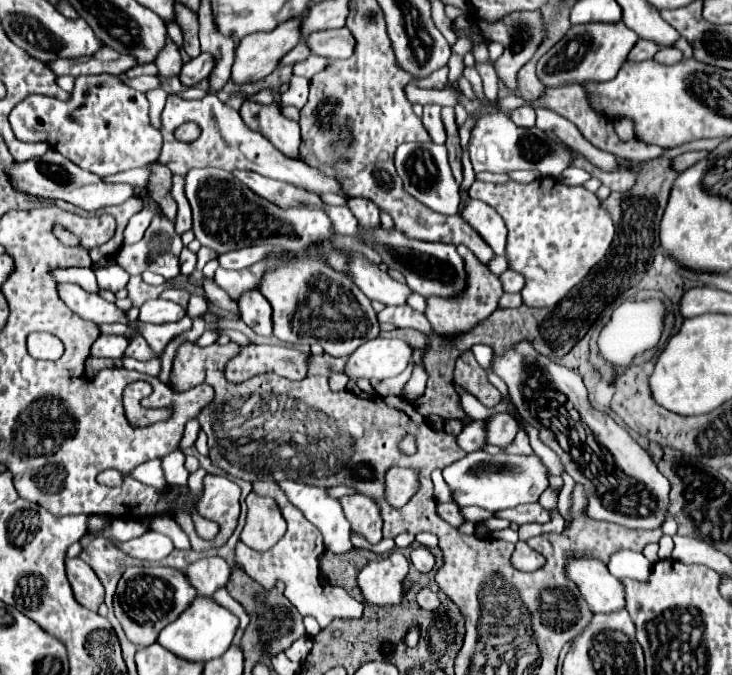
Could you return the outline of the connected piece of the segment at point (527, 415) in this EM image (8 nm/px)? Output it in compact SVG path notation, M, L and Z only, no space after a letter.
M519 341L503 355L493 353L491 371L507 383L509 399L517 407L519 415L529 425L533 425L539 431L539 439L559 455L565 473L571 475L575 483L581 483L585 487L585 495L589 499L587 515L591 519L619 523L627 529L661 529L667 517L667 503L671 491L667 477L659 473L655 461L651 461L651 455L639 443L635 443L623 427L619 427L607 413L597 411L589 403L583 379L575 371L551 361L549 357L543 357L541 353L535 353L531 341Z

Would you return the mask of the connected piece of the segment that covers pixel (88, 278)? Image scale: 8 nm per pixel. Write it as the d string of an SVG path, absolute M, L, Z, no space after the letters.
M85 267L51 269L51 275L53 275L55 281L59 281L59 283L69 281L69 283L77 283L77 285L81 285L85 291L91 291L91 293L97 293L97 291L99 291L99 285L97 285L97 279L95 279L95 273L93 273L91 269L85 269Z

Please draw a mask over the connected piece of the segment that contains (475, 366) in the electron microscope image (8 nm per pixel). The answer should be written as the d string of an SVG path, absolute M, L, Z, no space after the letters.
M465 351L455 365L455 381L465 387L471 395L475 395L485 407L499 405L501 393L491 385L485 369L477 363L471 351Z

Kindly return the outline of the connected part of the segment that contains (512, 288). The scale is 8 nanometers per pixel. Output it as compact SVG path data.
M507 269L507 271L501 275L501 279L503 279L503 289L505 289L507 293L521 291L523 285L525 285L525 277L523 277L521 273L513 271L513 269Z

